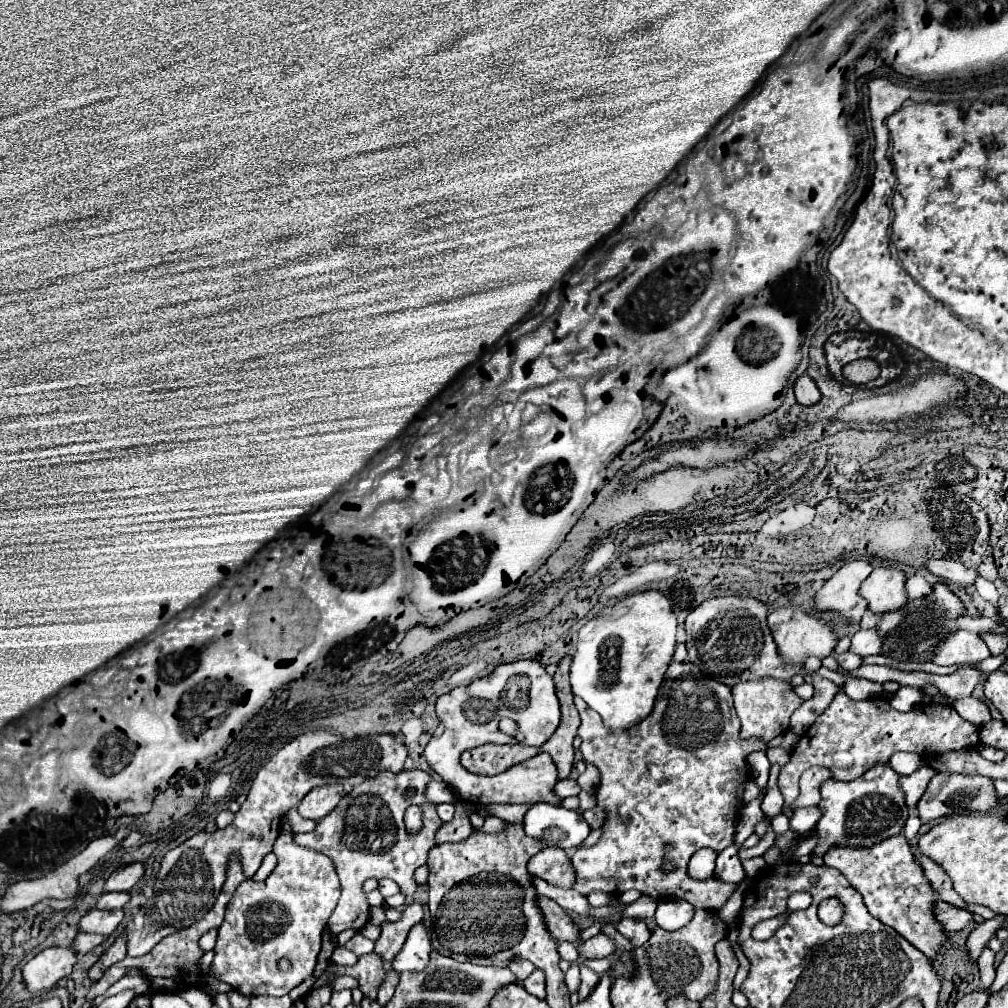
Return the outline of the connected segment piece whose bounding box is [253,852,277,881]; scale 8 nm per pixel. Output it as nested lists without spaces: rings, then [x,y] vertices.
[[[273,852],[268,853],[259,867],[258,871],[253,876],[255,881],[263,881],[268,875],[272,872],[274,867],[276,866],[277,858]]]

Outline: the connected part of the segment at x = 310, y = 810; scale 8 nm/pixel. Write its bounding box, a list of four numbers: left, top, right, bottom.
[298,785,344,821]

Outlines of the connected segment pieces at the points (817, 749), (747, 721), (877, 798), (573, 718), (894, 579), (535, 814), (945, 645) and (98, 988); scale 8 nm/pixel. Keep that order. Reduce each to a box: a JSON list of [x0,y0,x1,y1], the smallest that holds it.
[[778,691,980,805],[732,677,802,741],[814,767,908,857],[542,655,580,779],[860,567,906,615],[524,803,592,851],[932,631,990,665],[86,865,246,1001]]

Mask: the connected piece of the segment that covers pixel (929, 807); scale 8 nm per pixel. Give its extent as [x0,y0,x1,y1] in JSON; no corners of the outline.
[918,773,998,823]

